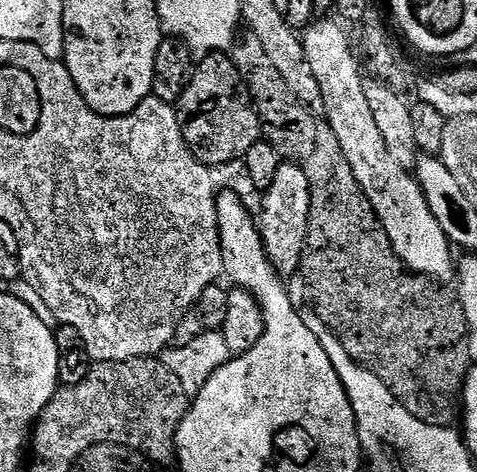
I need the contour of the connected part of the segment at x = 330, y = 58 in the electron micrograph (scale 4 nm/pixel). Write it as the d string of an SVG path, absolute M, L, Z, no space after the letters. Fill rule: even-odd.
M318 20L305 31L302 43L308 64L312 64L312 76L316 76L316 84L320 84L320 106L324 117L332 132L336 132L336 140L340 140L340 148L344 148L344 156L348 156L348 164L352 164L352 172L364 196L368 196L384 232L388 232L396 256L417 274L427 274L429 278L439 280L453 279L456 258L454 262L455 251L450 237L433 215L433 208L415 175L402 166L384 142L384 136L372 118L372 108L368 108L368 96L364 96L367 83L362 79L349 36L336 23Z

